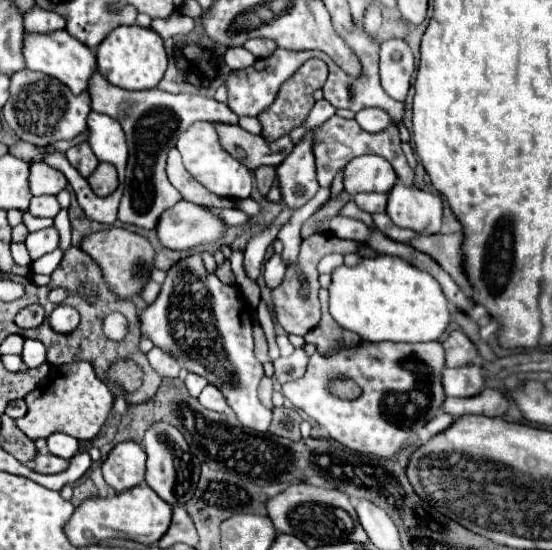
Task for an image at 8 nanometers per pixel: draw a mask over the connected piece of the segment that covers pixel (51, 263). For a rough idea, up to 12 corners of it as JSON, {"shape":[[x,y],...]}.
{"shape":[[63,251],[33,261],[34,274],[51,275],[57,269]]}

